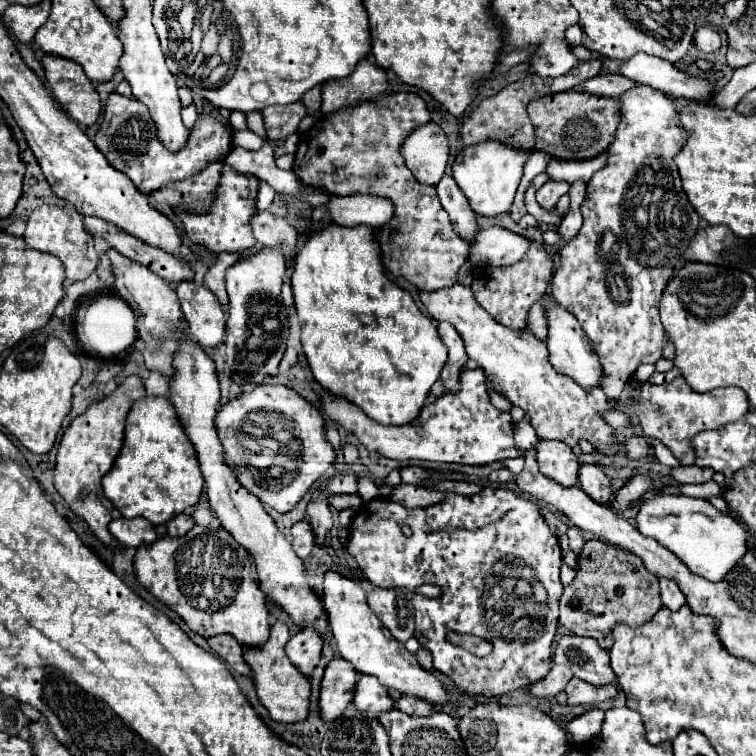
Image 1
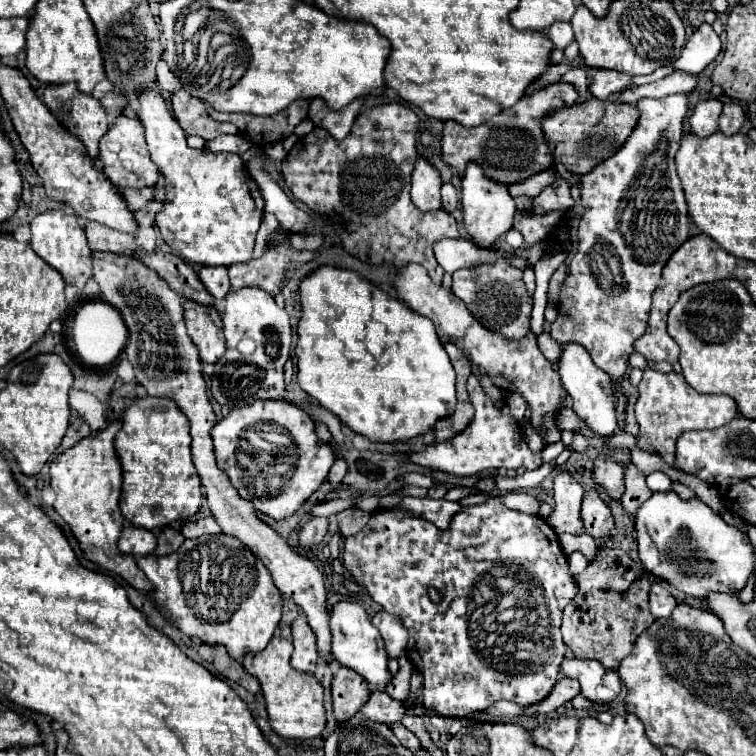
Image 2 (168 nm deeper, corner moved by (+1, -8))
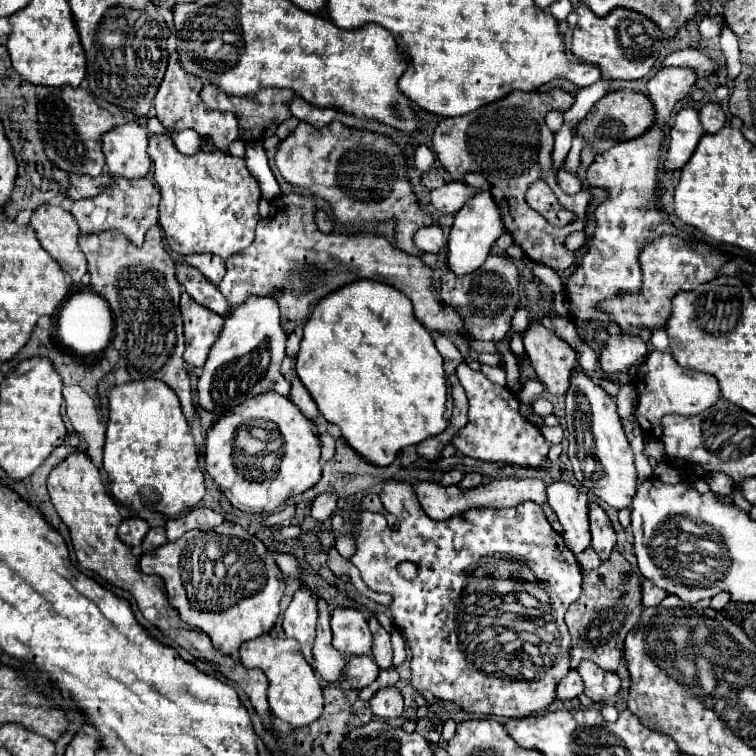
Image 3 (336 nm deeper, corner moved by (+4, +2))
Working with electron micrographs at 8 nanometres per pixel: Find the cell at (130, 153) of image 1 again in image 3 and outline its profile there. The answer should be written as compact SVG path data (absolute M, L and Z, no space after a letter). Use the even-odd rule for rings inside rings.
M131 120L101 136L107 172L123 178L143 178L151 160L147 156L147 128Z

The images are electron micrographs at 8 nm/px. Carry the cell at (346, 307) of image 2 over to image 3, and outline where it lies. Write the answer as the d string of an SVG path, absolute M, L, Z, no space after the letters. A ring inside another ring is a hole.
M359 279L345 284L313 306L303 326L295 372L317 402L319 412L331 424L337 424L347 444L373 464L387 466L405 446L443 432L454 407L449 402L443 356L437 352L431 332L419 324L413 304L403 292L375 280Z

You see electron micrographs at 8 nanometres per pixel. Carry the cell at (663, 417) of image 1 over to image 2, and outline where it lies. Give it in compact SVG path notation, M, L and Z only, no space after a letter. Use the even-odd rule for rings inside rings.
M648 366L642 370L642 380L638 384L638 390L640 390L640 398L636 402L636 420L640 424L638 448L658 454L670 466L674 464L676 440L682 432L712 430L712 428L724 426L726 422L738 416L736 402L730 396L698 394L694 388L690 388L684 382L682 374L676 374L676 372L662 374L652 366Z

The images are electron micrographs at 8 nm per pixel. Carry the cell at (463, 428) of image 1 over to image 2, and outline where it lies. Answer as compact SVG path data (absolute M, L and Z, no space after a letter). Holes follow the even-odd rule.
M474 374L468 378L468 396L476 410L472 424L464 432L456 434L454 438L450 438L446 442L432 444L424 452L414 452L410 456L410 460L414 464L450 472L454 476L472 476L472 474L478 474L482 470L492 470L492 468L494 470L496 468L518 470L524 466L528 470L536 470L542 466L542 452L532 452L528 448L522 432L518 432L518 426L514 424L514 420L510 416L508 404L486 396L486 392L482 390L482 386L478 384L478 378Z

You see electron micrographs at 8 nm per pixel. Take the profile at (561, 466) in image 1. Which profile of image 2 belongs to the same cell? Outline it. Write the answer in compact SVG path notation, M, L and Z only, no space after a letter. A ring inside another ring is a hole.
M568 472L558 474L554 480L554 510L546 520L556 532L584 534L580 504L584 498L584 488Z

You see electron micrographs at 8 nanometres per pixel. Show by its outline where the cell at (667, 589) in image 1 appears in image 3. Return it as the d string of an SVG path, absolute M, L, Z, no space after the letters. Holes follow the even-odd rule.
M643 580L641 588L643 588L643 606L657 606L667 596L667 592L657 588L651 580Z

